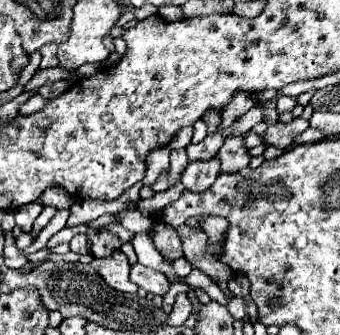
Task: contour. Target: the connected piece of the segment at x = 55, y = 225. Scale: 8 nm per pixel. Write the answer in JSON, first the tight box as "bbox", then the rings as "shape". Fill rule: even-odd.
{"bbox":[22,209,69,256],"shape":[[[69,209],[58,211],[57,214],[52,218],[52,220],[47,224],[47,226],[39,233],[36,241],[34,241],[32,245],[28,247],[28,249],[24,249],[22,253],[28,256],[42,248],[45,248],[48,240],[66,226],[69,216]]]}

